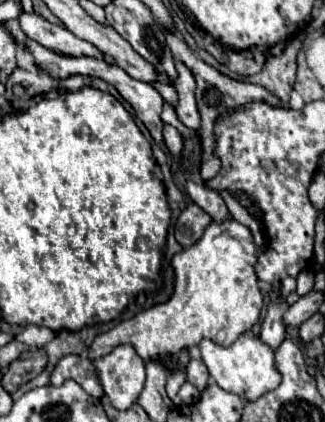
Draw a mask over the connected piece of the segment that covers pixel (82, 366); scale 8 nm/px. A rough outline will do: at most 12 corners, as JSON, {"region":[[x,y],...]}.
{"region":[[65,355],[51,373],[51,385],[67,379],[89,395],[103,397],[95,367],[79,355]]}

